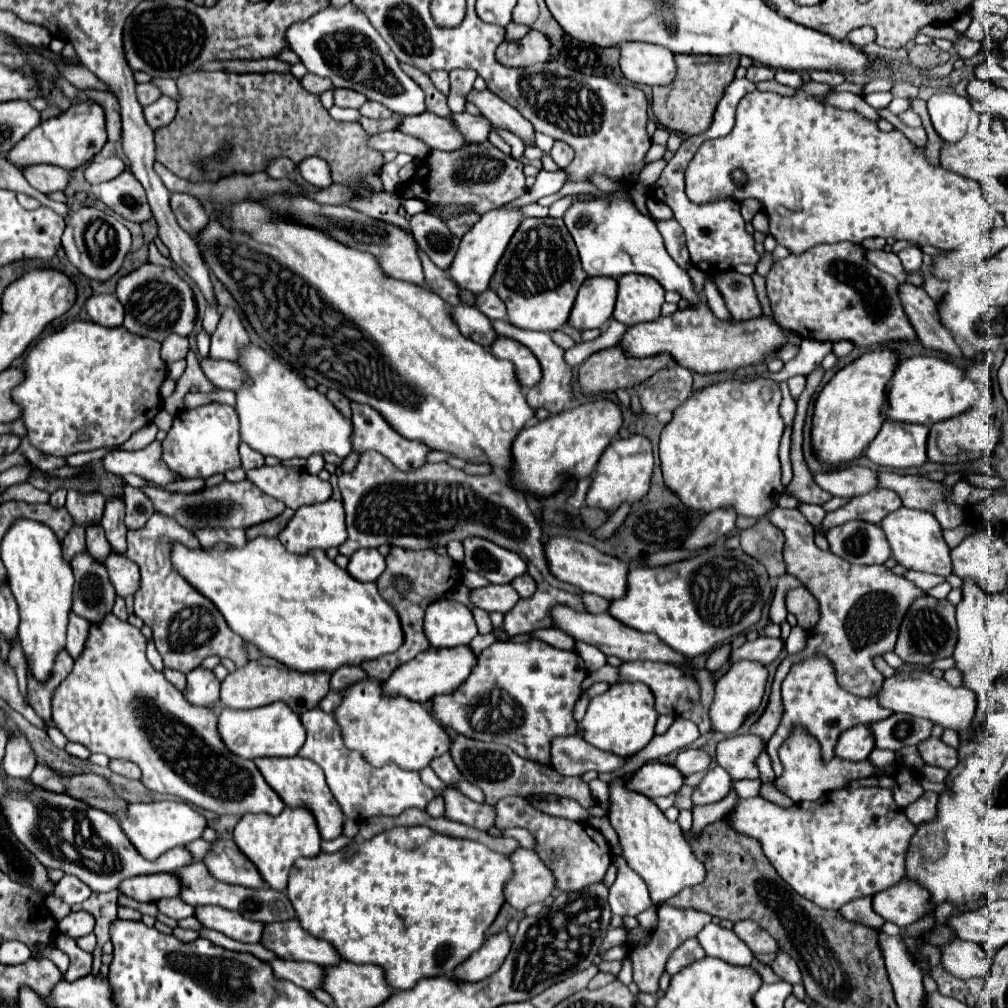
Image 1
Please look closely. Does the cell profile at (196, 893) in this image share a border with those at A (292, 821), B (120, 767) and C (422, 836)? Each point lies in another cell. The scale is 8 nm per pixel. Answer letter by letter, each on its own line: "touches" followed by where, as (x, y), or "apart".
A: touches (275, 889)
B: apart
C: touches (290, 904)

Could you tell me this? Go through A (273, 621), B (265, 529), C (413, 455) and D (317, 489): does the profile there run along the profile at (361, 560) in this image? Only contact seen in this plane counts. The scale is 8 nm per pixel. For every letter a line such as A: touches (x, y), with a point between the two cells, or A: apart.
A: touches (358, 579)
B: apart
C: apart
D: apart

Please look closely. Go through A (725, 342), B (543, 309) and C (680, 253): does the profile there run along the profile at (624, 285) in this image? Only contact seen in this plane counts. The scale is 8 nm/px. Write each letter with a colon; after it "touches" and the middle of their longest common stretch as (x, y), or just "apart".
A: touches (643, 322)
B: apart
C: apart

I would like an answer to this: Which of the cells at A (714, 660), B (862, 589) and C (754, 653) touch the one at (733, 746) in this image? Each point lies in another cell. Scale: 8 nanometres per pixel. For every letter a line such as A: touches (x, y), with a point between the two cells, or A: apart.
A: apart
B: touches (758, 736)
C: apart

